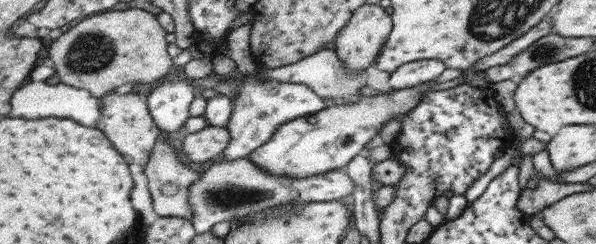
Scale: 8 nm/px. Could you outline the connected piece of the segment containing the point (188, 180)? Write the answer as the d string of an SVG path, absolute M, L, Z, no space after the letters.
M161 133L153 148L153 155L147 163L144 171L149 181L149 190L154 199L155 212L160 217L185 217L191 221L193 211L189 203L189 189L199 179L197 171L193 171L189 165L185 165L177 153L177 149L171 146L167 138Z

